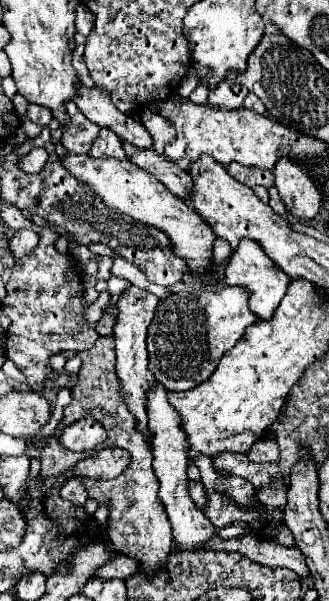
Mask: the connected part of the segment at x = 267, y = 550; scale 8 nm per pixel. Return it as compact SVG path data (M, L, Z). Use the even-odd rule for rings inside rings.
M218 535L212 537L212 543L208 543L208 549L228 549L238 551L252 561L268 567L286 567L300 575L300 579L310 577L310 569L306 567L304 555L300 555L298 547L280 547L278 543L260 543L258 539L252 539L252 535L236 537L230 541L220 539Z

